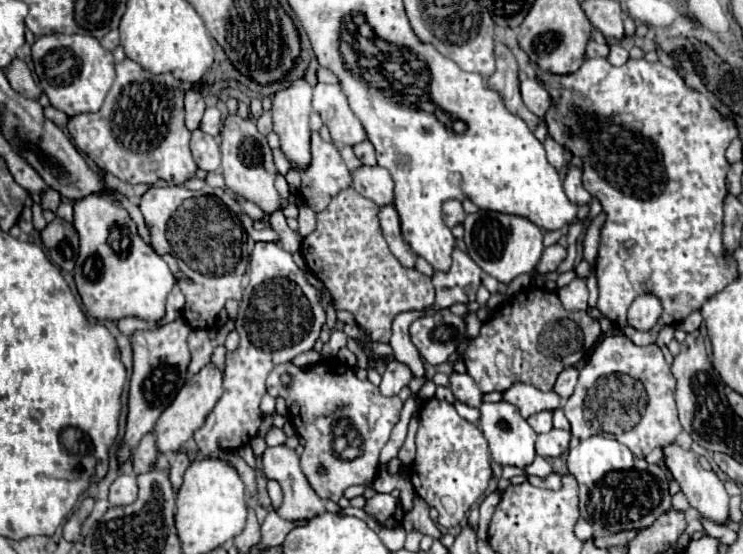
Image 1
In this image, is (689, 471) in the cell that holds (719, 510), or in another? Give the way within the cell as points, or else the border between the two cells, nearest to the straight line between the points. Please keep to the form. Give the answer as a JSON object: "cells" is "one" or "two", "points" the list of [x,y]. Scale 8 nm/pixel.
{"cells":"one","points":[[705,492]]}

